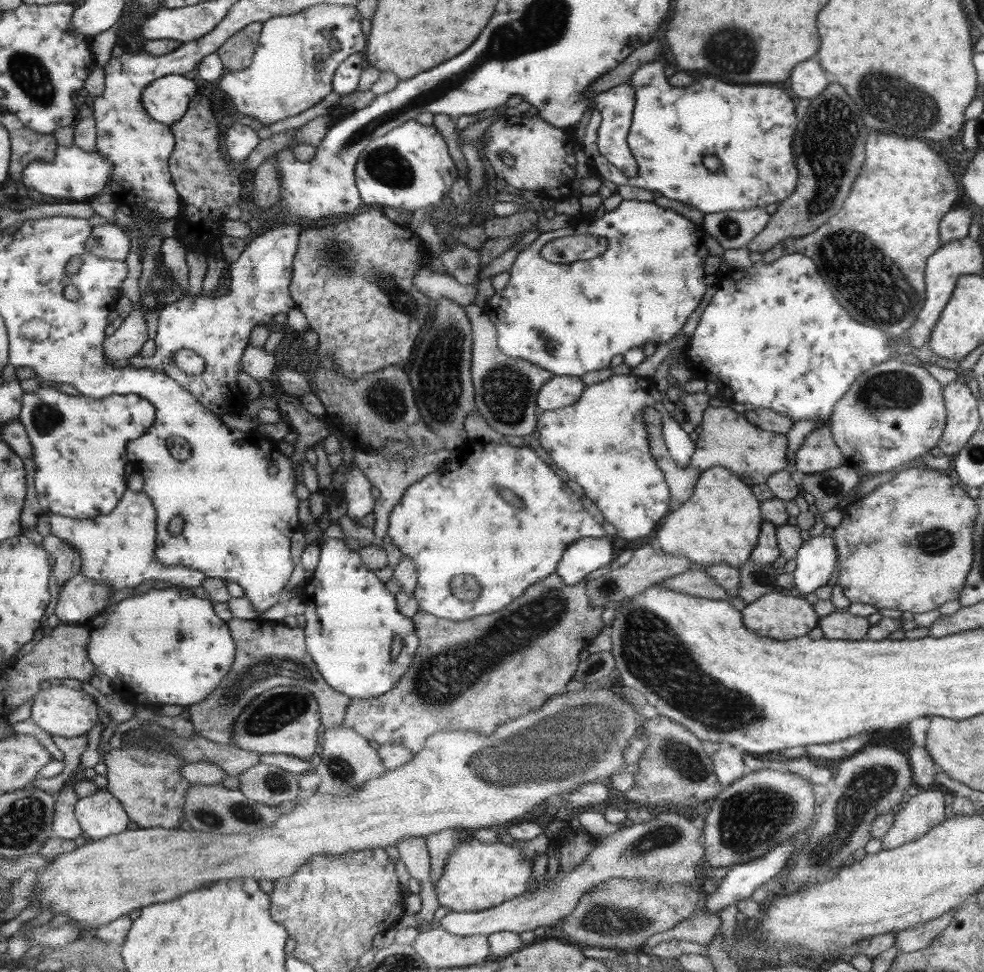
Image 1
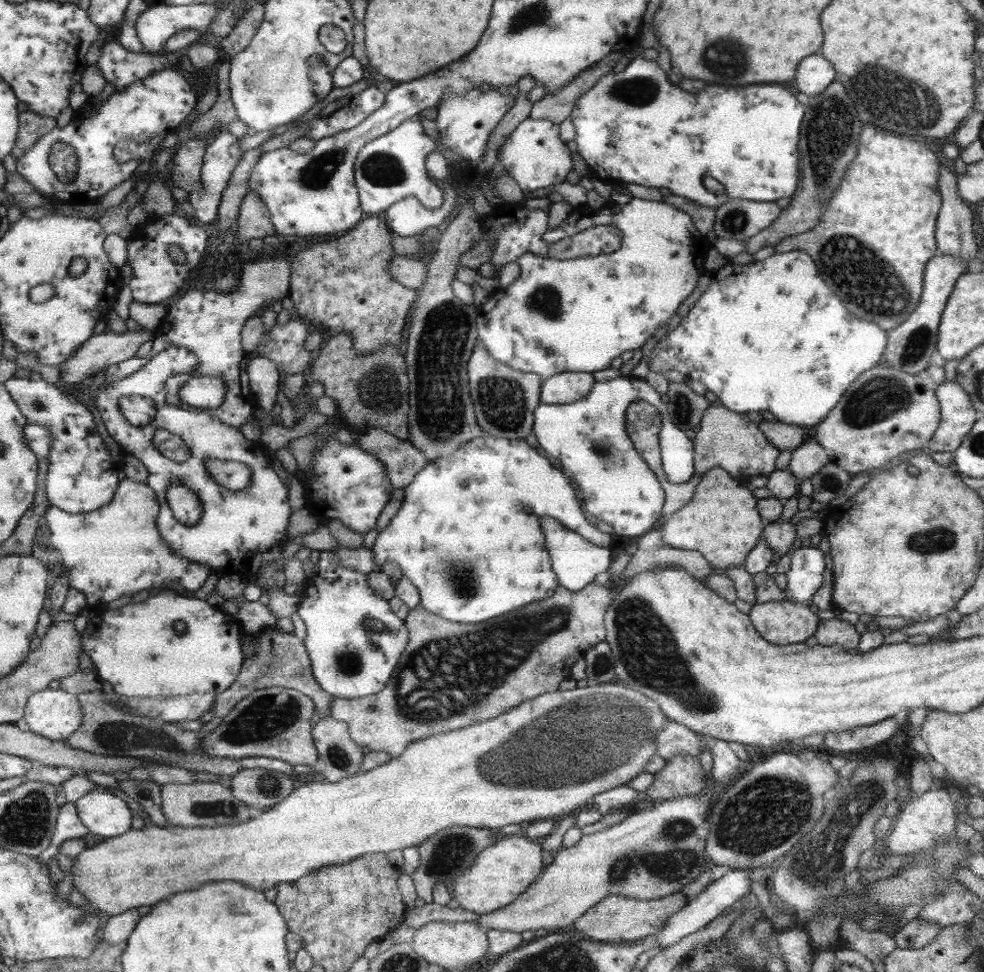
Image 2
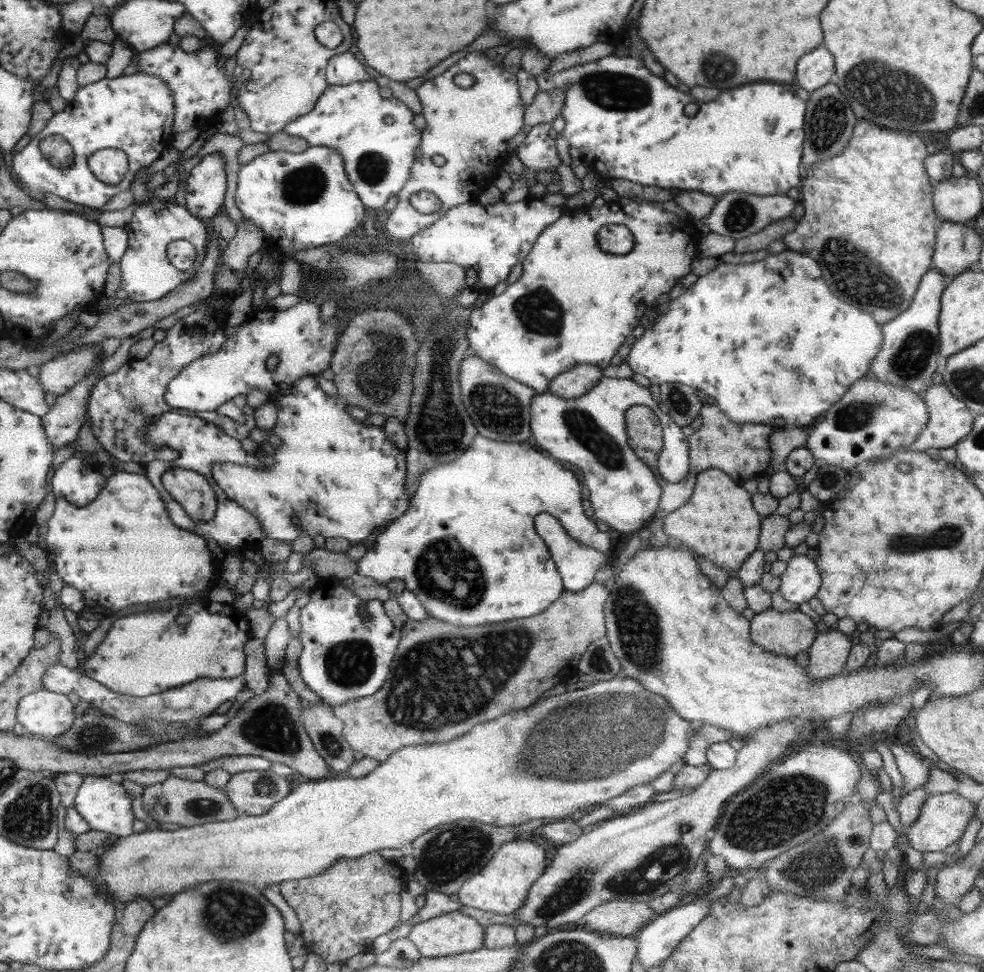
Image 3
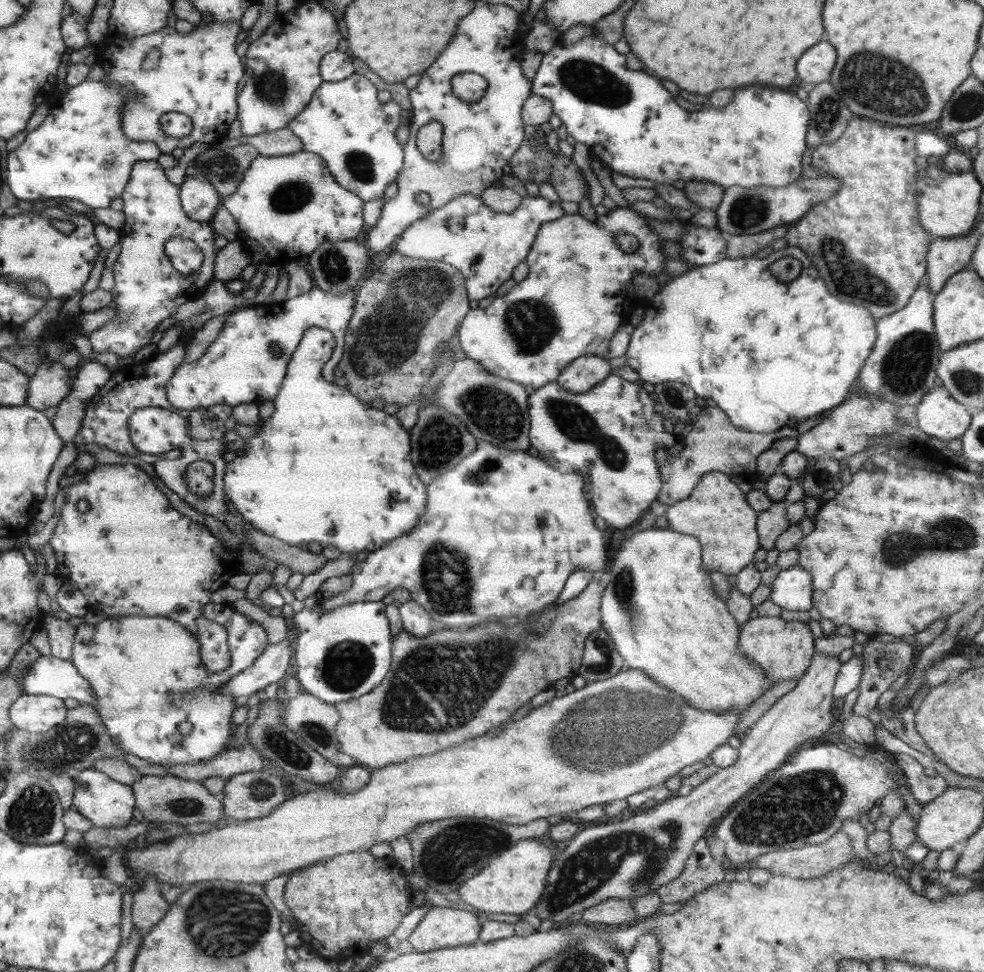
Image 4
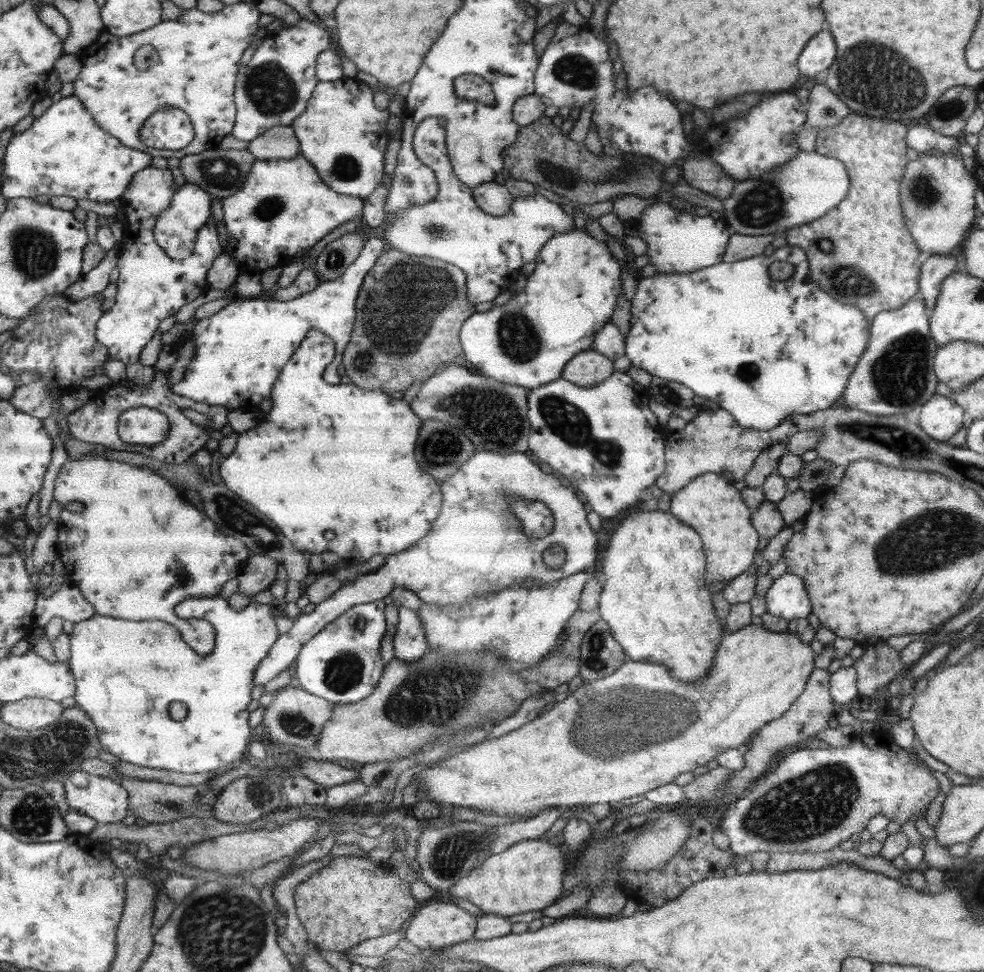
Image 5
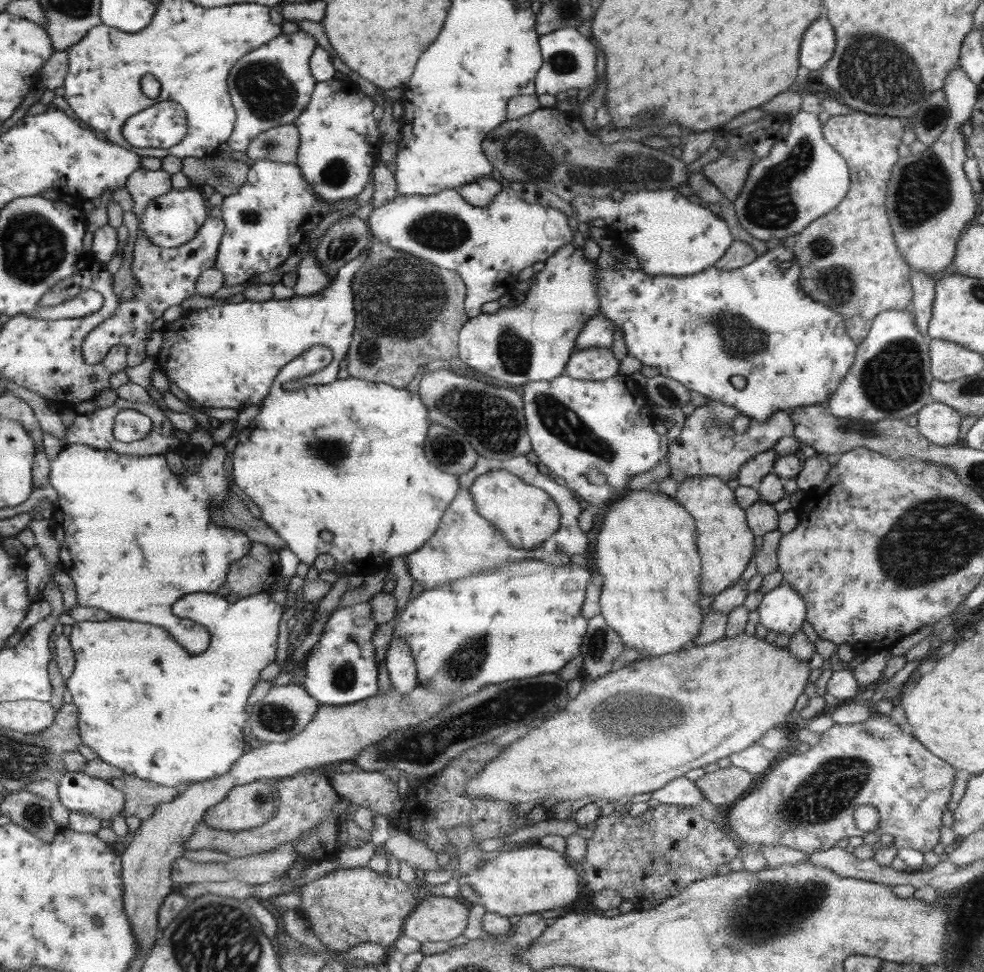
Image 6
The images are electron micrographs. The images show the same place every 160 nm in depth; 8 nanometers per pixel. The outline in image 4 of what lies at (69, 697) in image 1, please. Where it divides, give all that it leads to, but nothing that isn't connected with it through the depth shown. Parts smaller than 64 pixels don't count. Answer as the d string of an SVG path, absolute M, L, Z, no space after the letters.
M23 694L9 708L9 718L15 729L47 734L61 727L66 719L66 711L64 701L59 698Z

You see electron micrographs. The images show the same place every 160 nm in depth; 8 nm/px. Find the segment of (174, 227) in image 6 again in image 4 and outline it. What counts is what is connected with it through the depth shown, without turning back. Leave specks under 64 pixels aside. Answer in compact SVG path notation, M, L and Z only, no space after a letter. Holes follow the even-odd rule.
M200 173L185 177L185 181L179 186L179 195L185 215L191 221L210 222L221 205L217 190ZM171 237L164 250L172 267L182 275L196 274L203 264L203 255L190 238Z

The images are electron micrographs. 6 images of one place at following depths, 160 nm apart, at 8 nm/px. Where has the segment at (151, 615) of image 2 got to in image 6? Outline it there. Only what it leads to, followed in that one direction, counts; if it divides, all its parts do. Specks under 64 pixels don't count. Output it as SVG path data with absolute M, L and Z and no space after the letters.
M193 592L183 594L172 607L174 616L183 619L193 620L196 624L206 627L211 635L209 647L202 654L192 655L184 650L173 638L170 638L166 629L162 630L160 626L150 626L143 622L134 622L124 619L112 618L102 622L94 621L76 621L72 625L69 643L75 656L75 667L72 674L65 680L65 685L70 694L72 694L73 702L78 709L78 734L82 744L91 748L96 754L97 759L122 770L125 774L138 777L140 780L154 782L160 786L170 786L172 788L183 788L198 782L208 782L216 777L232 770L234 762L241 758L248 748L248 744L244 742L242 729L246 726L249 707L246 703L248 696L252 692L252 688L258 682L260 672L275 661L276 649L278 646L278 632L280 632L280 620L284 614L285 606L272 601L267 592L253 594L247 597L239 597L239 599L230 603L225 597L219 596L212 592Z

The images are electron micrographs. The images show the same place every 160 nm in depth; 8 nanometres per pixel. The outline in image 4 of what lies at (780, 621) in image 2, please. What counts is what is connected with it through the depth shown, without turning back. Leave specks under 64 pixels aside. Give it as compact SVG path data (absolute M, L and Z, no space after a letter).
M756 617L741 627L739 649L756 663L769 678L771 688L779 682L797 680L806 672L814 651L814 637L805 622L787 621L782 617Z

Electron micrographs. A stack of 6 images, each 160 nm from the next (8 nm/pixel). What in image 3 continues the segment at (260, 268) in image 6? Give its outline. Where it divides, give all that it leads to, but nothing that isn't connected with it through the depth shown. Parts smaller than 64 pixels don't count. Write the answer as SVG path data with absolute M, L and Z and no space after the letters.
M309 146L304 152L268 151L257 156L238 170L235 194L236 206L266 235L265 244L281 254L323 246L341 241L362 224L367 208L348 180L344 161L336 149L327 146Z

